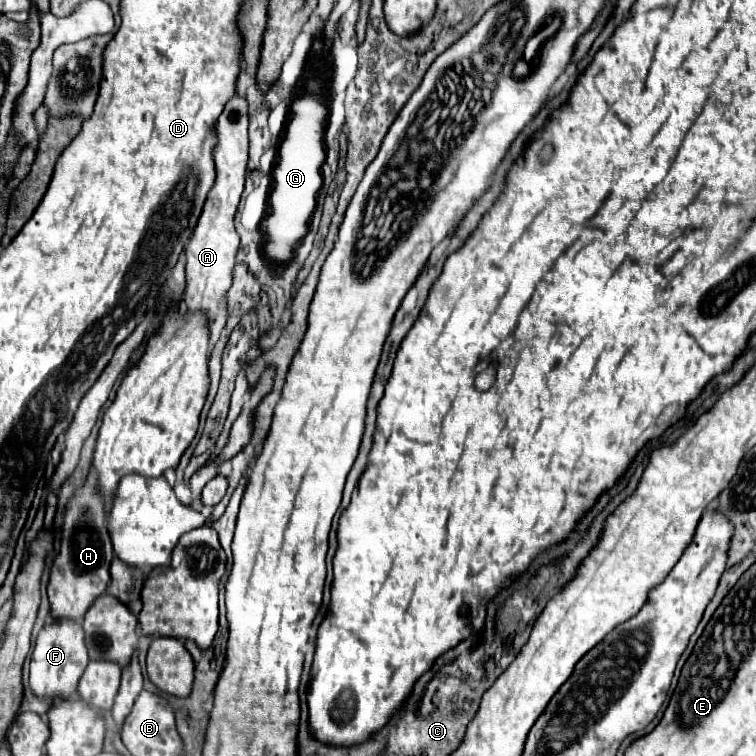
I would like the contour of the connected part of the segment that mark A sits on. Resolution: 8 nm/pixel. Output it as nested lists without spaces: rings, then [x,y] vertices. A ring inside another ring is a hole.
[[[233,96],[223,114],[217,122],[217,146],[213,150],[215,168],[217,168],[217,182],[211,188],[201,218],[197,222],[197,228],[193,232],[191,242],[185,246],[187,254],[187,288],[185,288],[185,306],[189,312],[203,310],[209,320],[215,320],[219,306],[225,302],[225,294],[231,288],[231,270],[235,264],[235,254],[239,248],[239,234],[235,232],[233,218],[237,212],[237,204],[243,192],[245,182],[245,170],[247,170],[247,126],[249,126],[249,114],[247,114],[247,100],[243,96]]]

